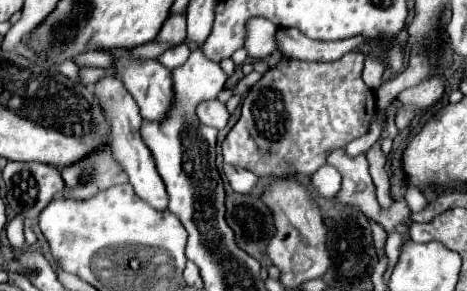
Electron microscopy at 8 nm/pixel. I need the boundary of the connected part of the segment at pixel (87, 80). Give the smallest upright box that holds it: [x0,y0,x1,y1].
[81,67,115,85]

